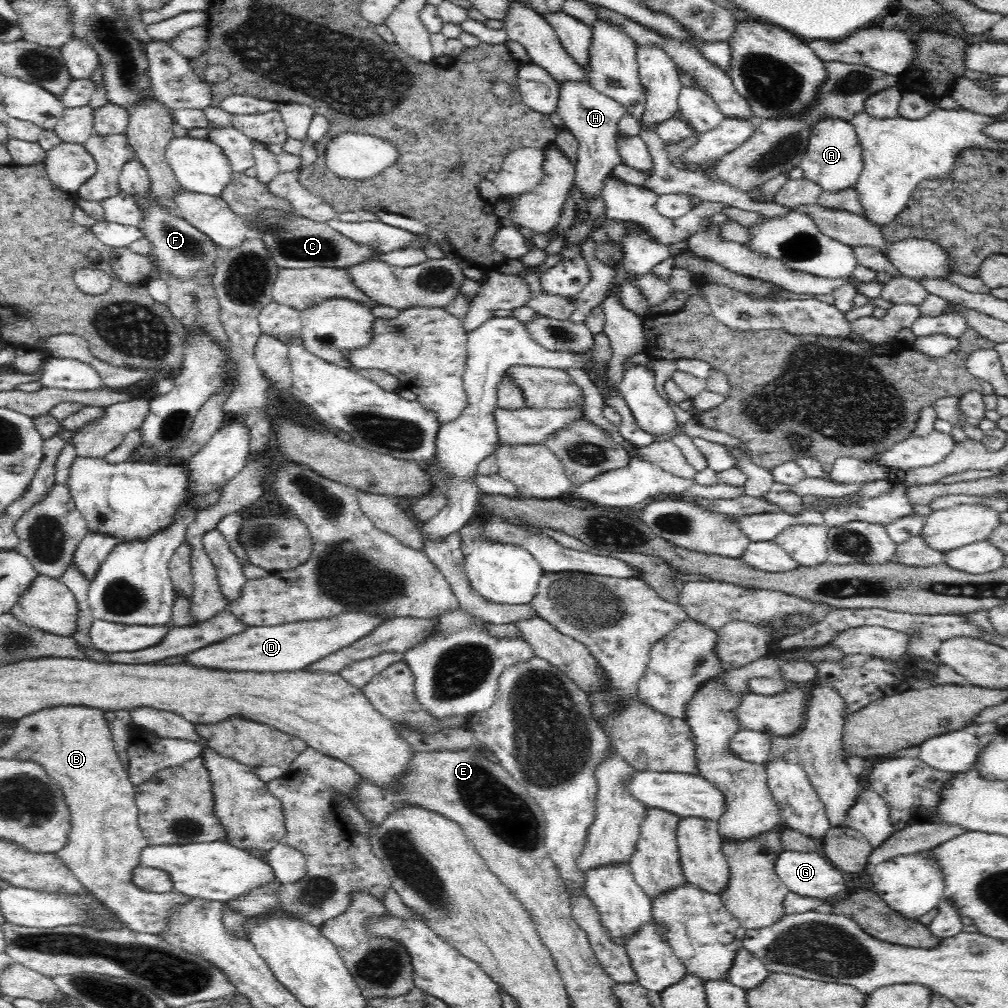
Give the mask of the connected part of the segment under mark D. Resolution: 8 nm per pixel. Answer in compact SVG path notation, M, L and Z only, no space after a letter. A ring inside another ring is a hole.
M342 612L331 618L306 620L267 627L247 627L244 632L220 642L209 644L185 654L183 661L192 666L215 668L226 672L286 672L305 669L326 655L349 647L355 640L366 636L388 618L365 612Z

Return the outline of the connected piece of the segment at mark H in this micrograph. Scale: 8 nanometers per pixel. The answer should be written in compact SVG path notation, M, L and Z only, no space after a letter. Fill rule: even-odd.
M566 80L558 84L558 89L560 98L558 98L557 114L564 121L565 128L578 139L579 144L574 184L586 200L594 200L596 196L601 196L605 178L622 163L622 157L617 149L617 136L620 120L627 111L622 103L600 94L586 81Z

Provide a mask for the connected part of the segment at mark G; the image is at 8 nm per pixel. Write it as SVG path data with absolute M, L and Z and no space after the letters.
M782 850L780 856L776 858L774 866L776 874L785 886L800 896L832 902L844 898L847 894L848 886L846 886L842 871L837 869L825 856L819 855L818 852Z

